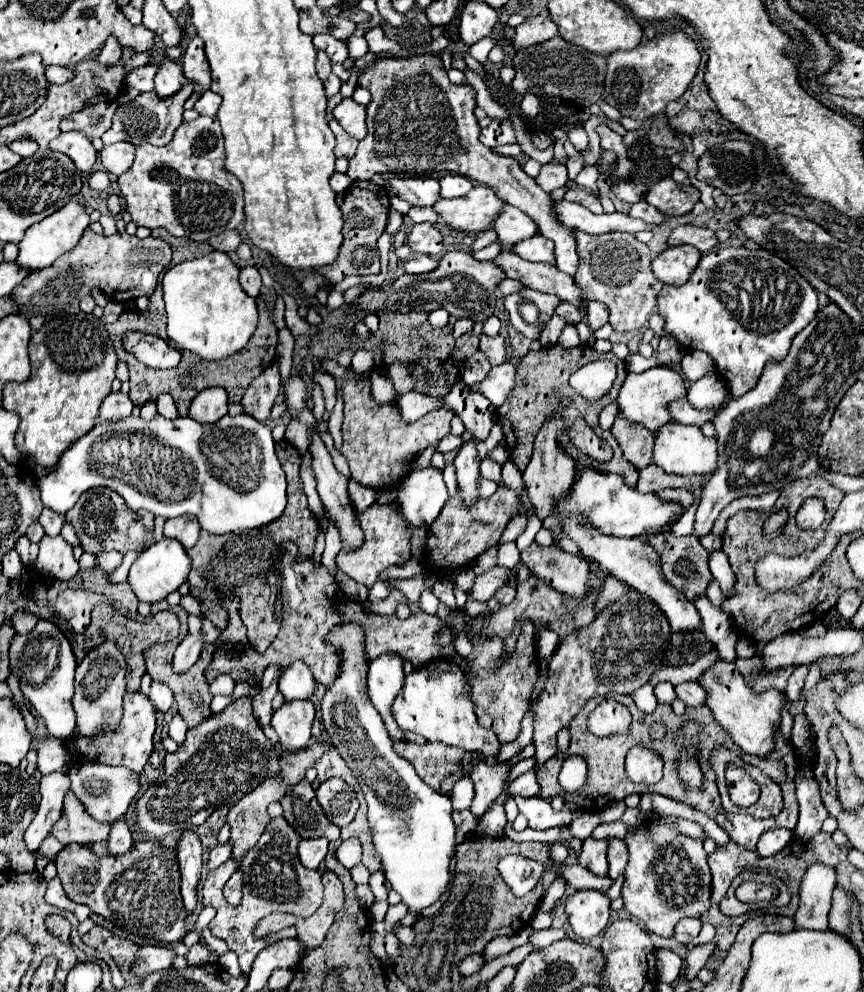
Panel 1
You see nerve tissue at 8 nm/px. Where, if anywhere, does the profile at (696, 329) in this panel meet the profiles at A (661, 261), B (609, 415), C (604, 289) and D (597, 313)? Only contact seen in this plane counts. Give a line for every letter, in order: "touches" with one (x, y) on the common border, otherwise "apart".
A: touches (689, 276)
B: apart
C: touches (657, 296)
D: apart

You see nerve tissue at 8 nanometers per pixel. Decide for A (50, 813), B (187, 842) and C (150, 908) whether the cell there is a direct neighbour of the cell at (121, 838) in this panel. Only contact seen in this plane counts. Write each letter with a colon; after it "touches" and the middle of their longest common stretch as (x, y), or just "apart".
A: apart
B: apart
C: touches (125, 852)

